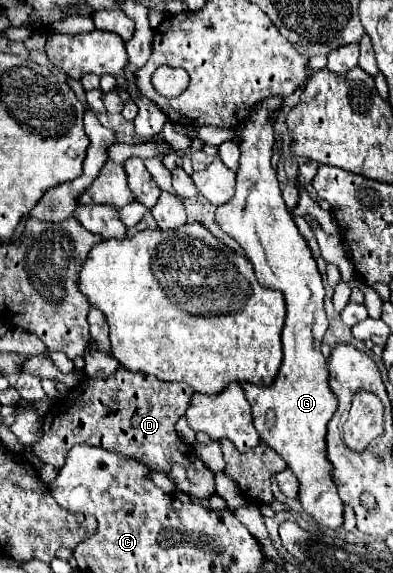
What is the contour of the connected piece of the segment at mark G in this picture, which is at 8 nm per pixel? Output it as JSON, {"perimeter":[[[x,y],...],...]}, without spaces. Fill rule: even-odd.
{"perimeter":[[[265,99],[255,107],[255,111],[249,115],[249,121],[239,129],[243,143],[241,143],[241,159],[239,159],[239,171],[237,171],[237,191],[235,197],[217,207],[215,211],[215,221],[221,227],[223,233],[233,237],[245,251],[247,259],[251,261],[257,281],[267,287],[267,289],[279,289],[283,291],[285,303],[287,303],[287,319],[285,319],[285,329],[283,329],[283,363],[281,369],[275,377],[275,381],[267,387],[259,385],[247,385],[243,383],[243,391],[253,407],[253,417],[255,417],[255,429],[261,435],[261,441],[267,443],[271,449],[275,449],[287,467],[295,471],[299,479],[299,501],[303,509],[321,525],[329,529],[337,529],[343,525],[343,501],[339,499],[339,493],[335,491],[335,483],[331,479],[331,463],[327,463],[325,457],[325,431],[331,415],[335,413],[335,397],[331,395],[331,389],[327,387],[327,359],[321,355],[321,339],[327,331],[327,315],[323,309],[323,297],[325,289],[321,283],[321,275],[317,269],[317,263],[311,255],[309,245],[297,231],[293,217],[289,209],[285,207],[285,201],[281,197],[281,189],[277,183],[275,169],[271,167],[271,155],[273,155],[273,143],[275,143],[275,131],[271,125],[271,111],[281,107],[283,99]]]}

